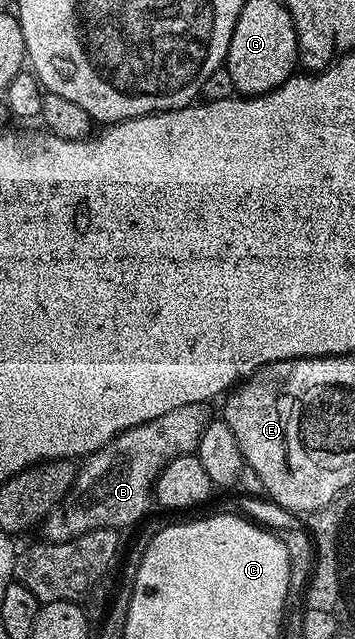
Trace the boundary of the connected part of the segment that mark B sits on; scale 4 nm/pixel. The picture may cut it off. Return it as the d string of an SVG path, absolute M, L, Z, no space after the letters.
M186 405L177 411L169 411L169 415L161 415L149 423L141 423L137 427L122 429L105 447L82 458L75 474L75 482L71 484L71 492L67 494L60 508L56 509L41 526L48 542L68 541L74 537L85 535L98 529L114 529L123 531L126 525L138 526L148 516L153 505L153 490L159 473L175 457L191 455L198 450L201 431L205 431L209 420L208 406Z

